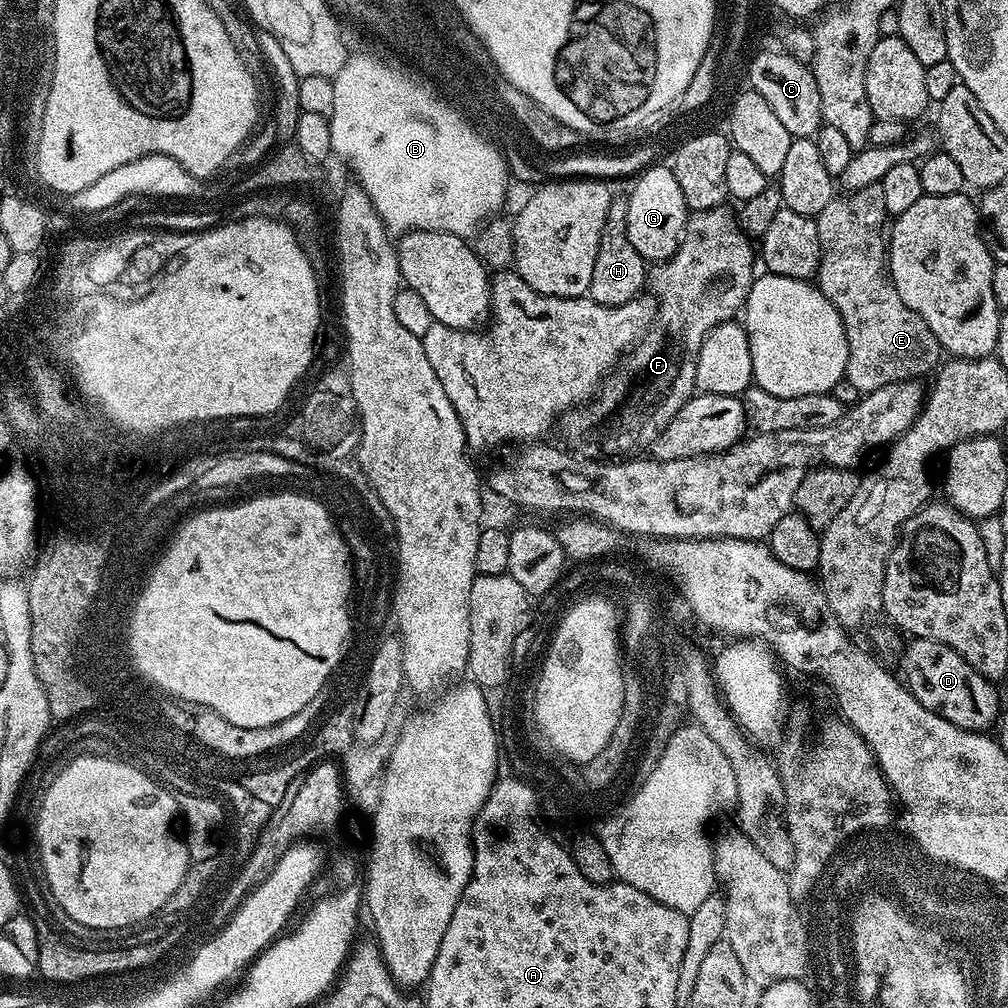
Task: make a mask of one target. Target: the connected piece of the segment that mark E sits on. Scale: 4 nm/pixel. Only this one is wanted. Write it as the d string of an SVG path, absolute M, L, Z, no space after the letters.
M870 184L857 192L837 195L826 206L826 210L822 210L815 217L815 222L820 239L818 286L822 294L830 298L834 310L838 310L842 326L846 330L846 378L849 382L863 394L878 390L882 386L890 386L894 382L924 378L928 371L931 373L941 363L942 349L930 326L926 326L920 315L910 310L906 302L902 302L892 281L892 273L888 270L889 233L886 231L890 217L879 184Z

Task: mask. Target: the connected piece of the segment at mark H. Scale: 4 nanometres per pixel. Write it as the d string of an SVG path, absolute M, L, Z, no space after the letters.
M616 194L613 195L610 210L606 214L606 226L598 242L598 258L594 258L594 278L590 278L586 295L602 306L617 308L637 299L643 293L640 291L645 291L645 288L646 261L642 254L638 254L638 250L634 250L634 242L630 242L628 233L628 198L627 195Z

